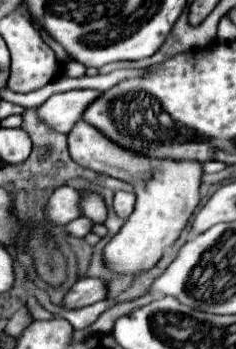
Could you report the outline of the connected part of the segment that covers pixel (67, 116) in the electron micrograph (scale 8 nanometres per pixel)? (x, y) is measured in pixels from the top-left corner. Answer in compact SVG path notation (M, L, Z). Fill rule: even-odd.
M75 89L51 95L43 105L35 109L39 121L47 121L55 131L67 133L81 119L85 107L99 97L99 91L91 89Z

